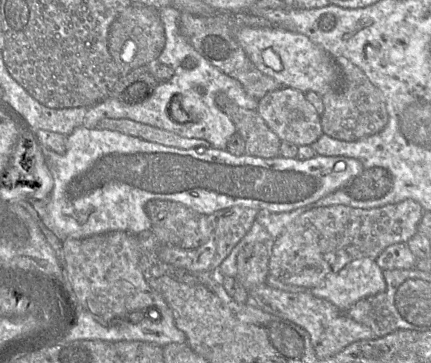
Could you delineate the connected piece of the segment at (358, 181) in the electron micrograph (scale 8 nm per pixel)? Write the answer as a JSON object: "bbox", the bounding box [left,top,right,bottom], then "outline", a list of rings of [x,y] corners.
{"bbox":[343,167,393,200],"outline":[[[382,167],[364,169],[352,177],[343,187],[346,193],[356,200],[378,199],[386,195],[393,187],[393,178]]]}

